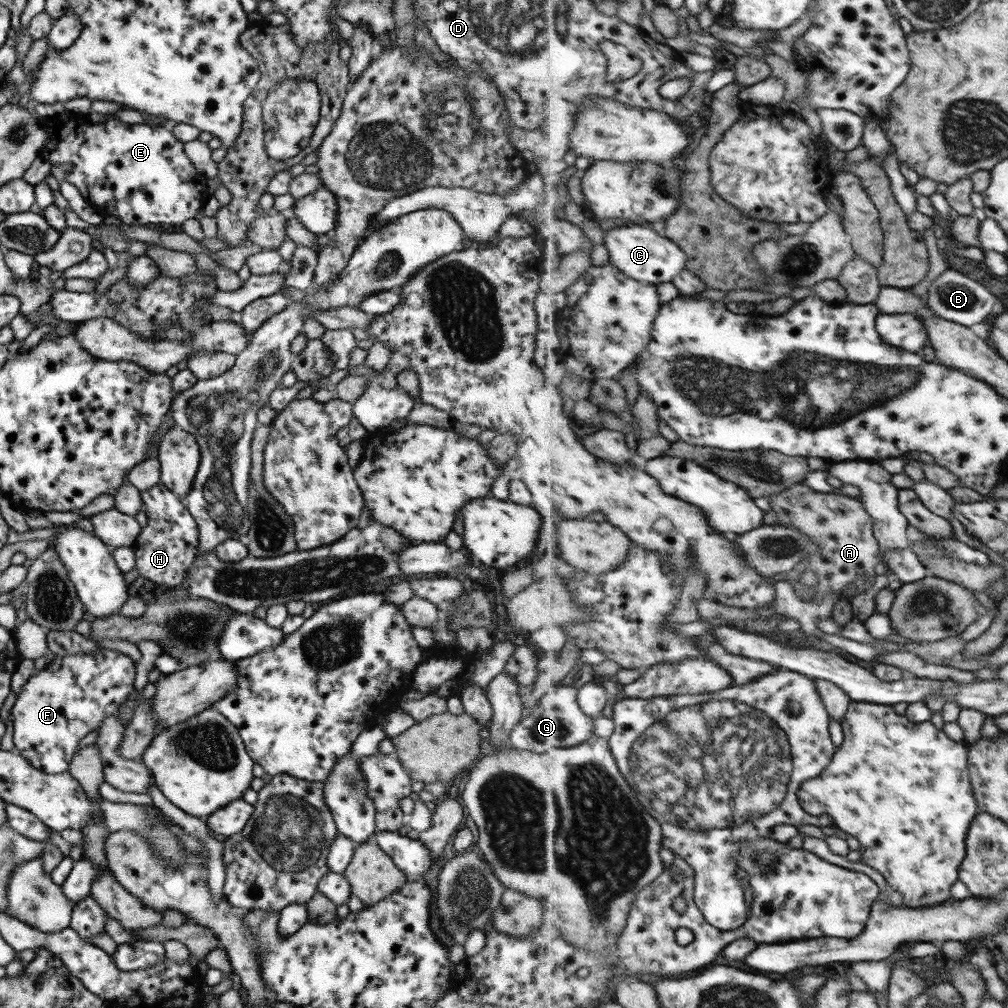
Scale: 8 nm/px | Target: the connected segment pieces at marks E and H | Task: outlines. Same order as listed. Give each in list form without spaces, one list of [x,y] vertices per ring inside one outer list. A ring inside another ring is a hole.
[[[56,119],[45,121],[45,132],[47,138],[42,146],[42,158],[50,164],[71,164],[71,170],[65,172],[64,180],[73,184],[79,191],[79,194],[84,198],[85,202],[89,204],[90,208],[93,208],[103,214],[104,216],[116,216],[121,220],[121,225],[145,225],[154,227],[156,224],[162,224],[163,226],[179,226],[185,220],[189,218],[197,218],[204,201],[208,198],[207,184],[205,184],[205,177],[201,175],[195,167],[191,164],[191,161],[185,156],[182,149],[182,142],[179,142],[177,136],[173,135],[173,131],[170,128],[162,127],[159,125],[147,125],[147,124],[126,124],[124,121],[107,121],[103,124],[87,124],[87,122],[79,119],[72,127],[65,128],[57,123]]]
[[[160,482],[151,488],[141,490],[140,497],[145,506],[147,520],[132,542],[134,552],[134,572],[151,582],[175,587],[182,583],[186,570],[197,554],[198,528],[184,503]]]

